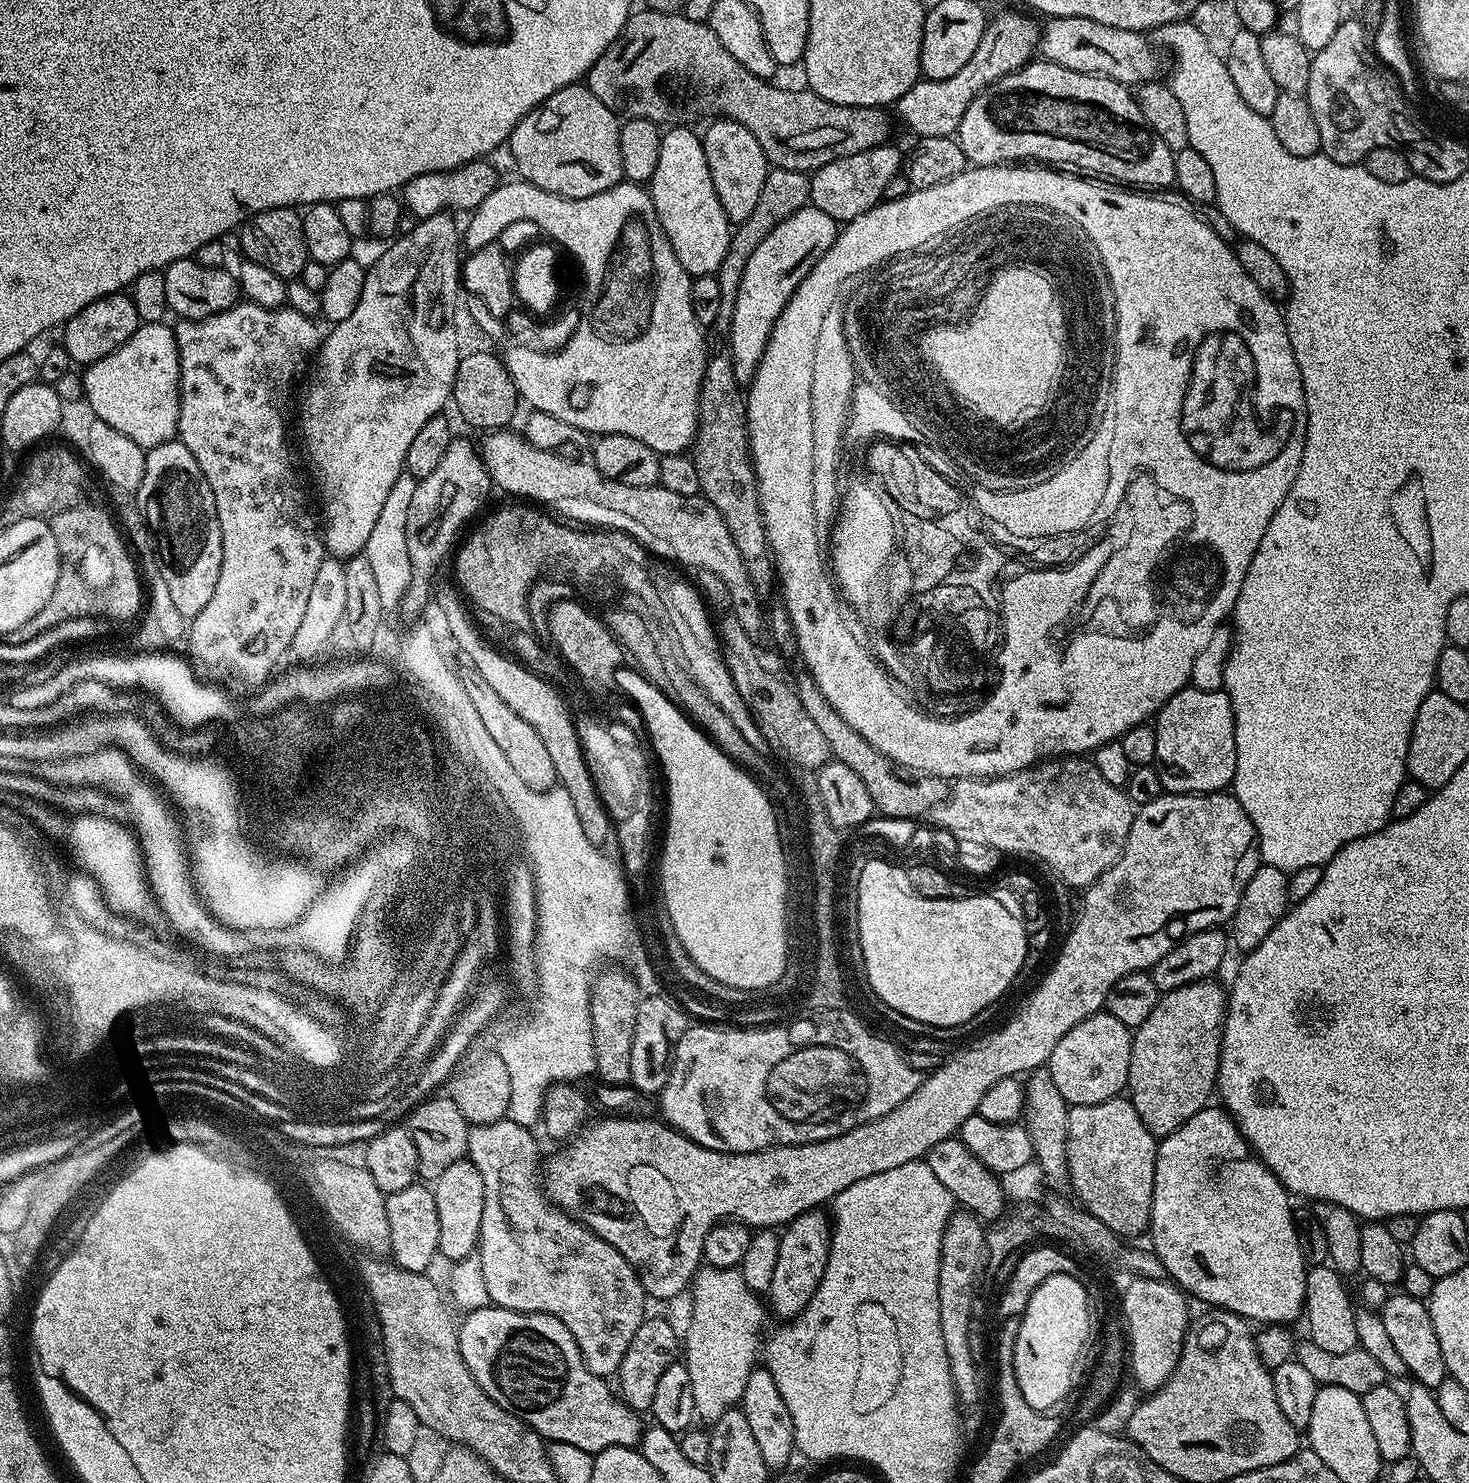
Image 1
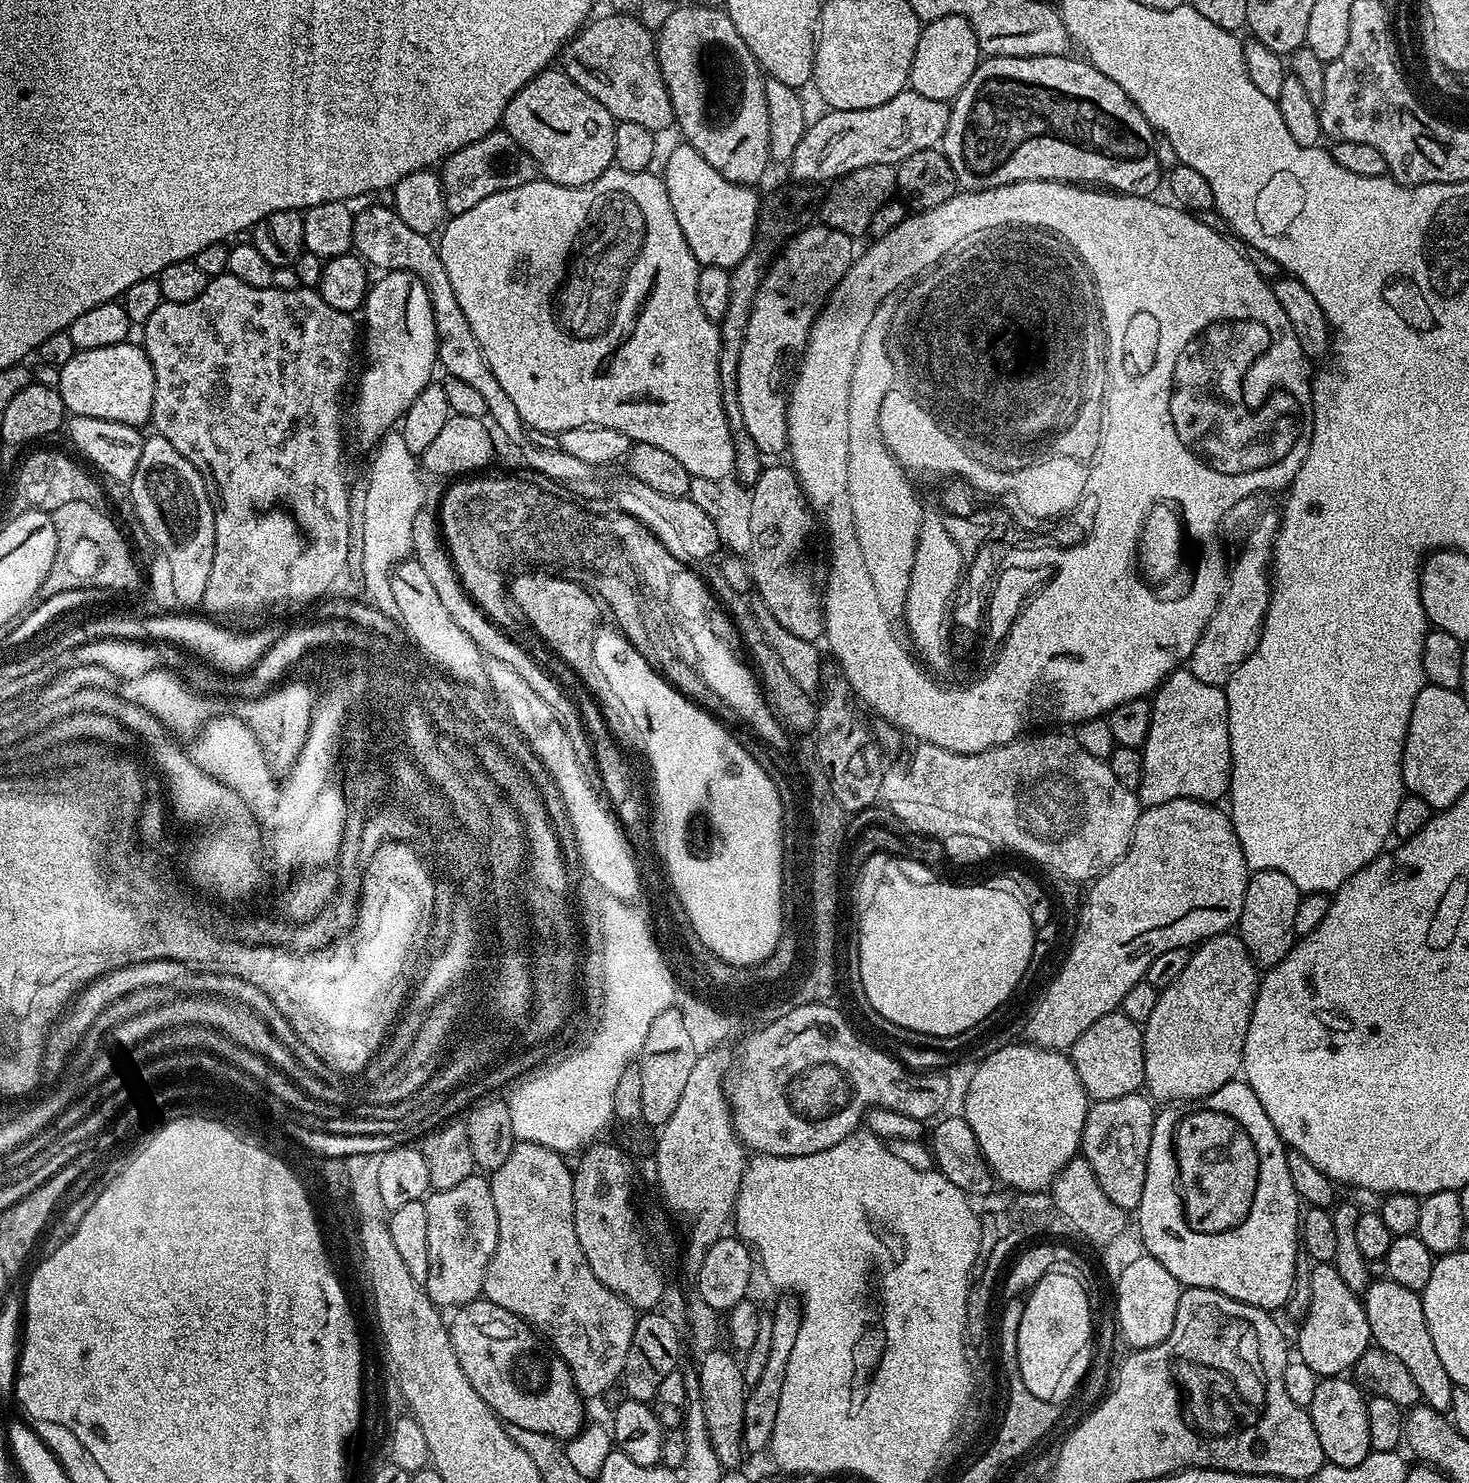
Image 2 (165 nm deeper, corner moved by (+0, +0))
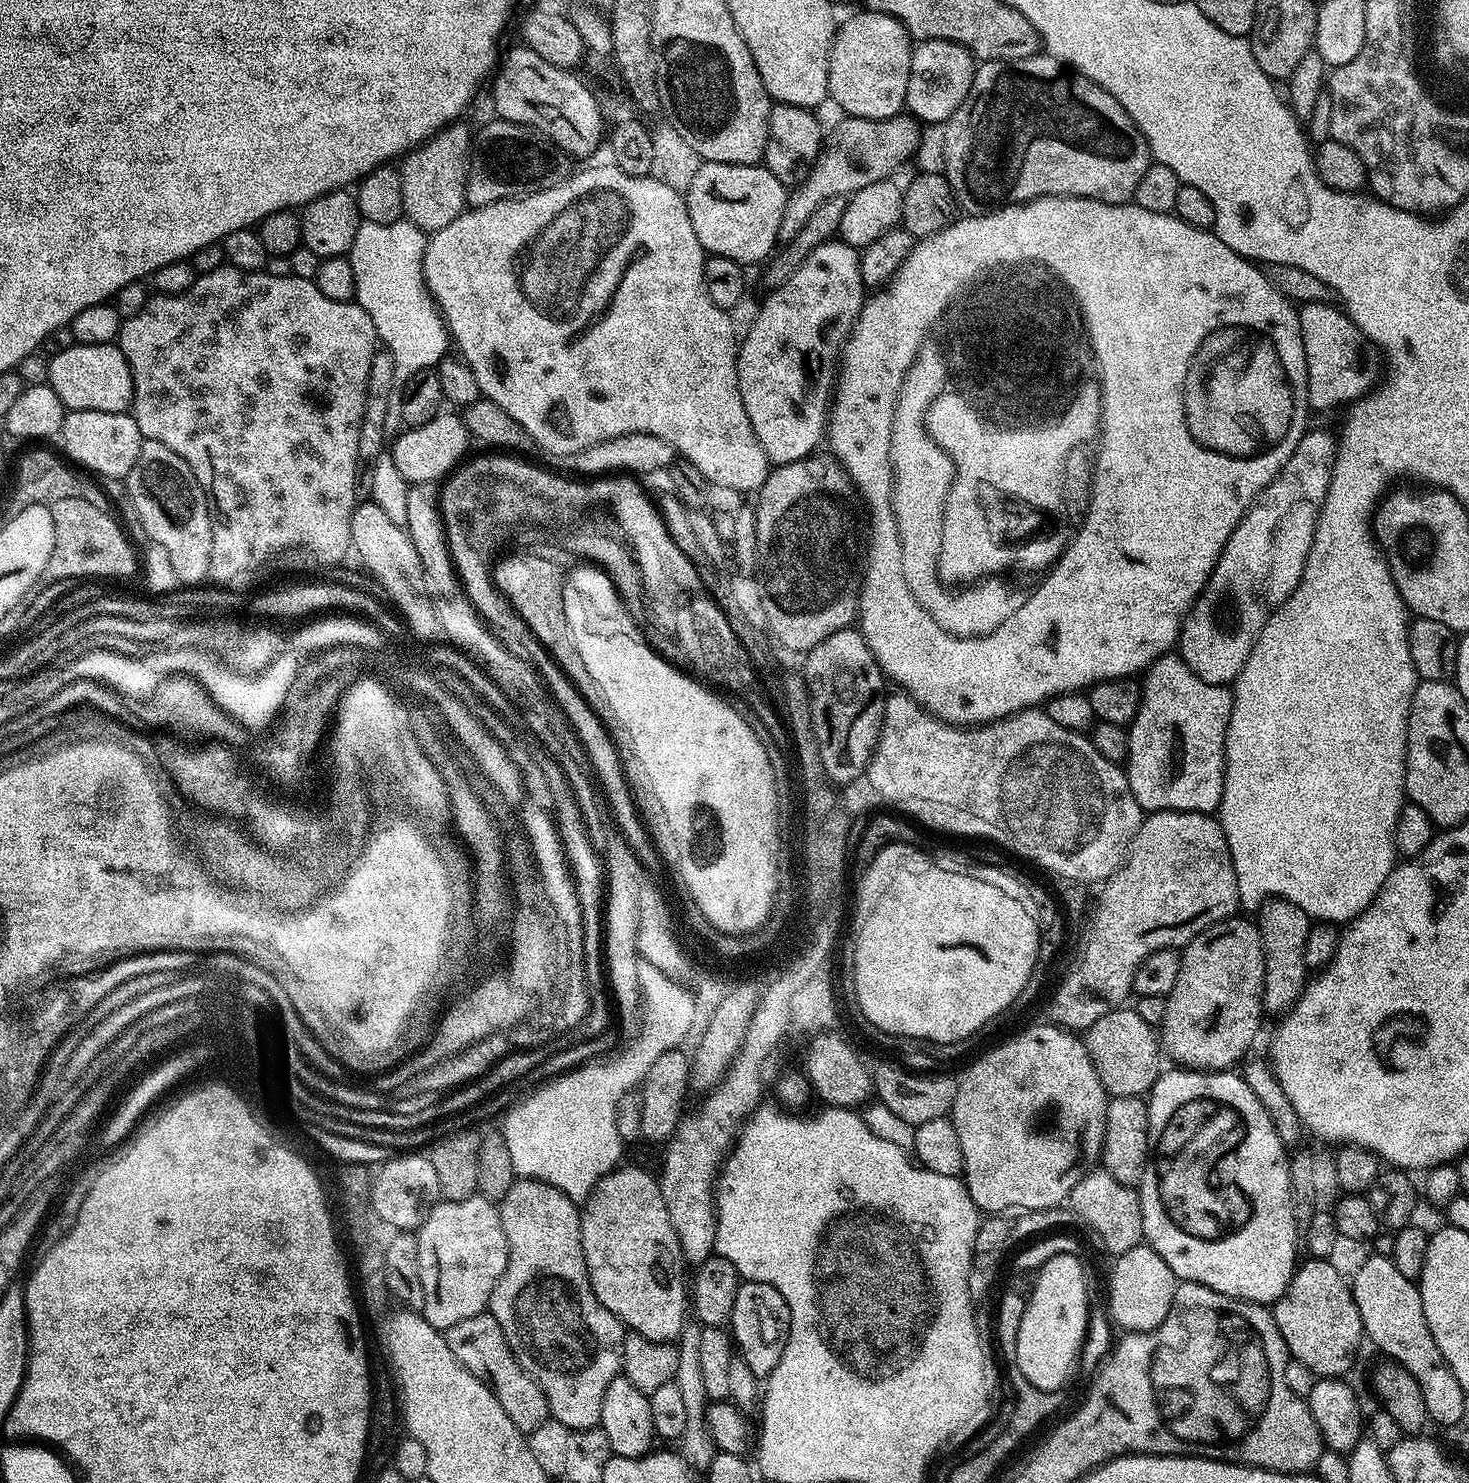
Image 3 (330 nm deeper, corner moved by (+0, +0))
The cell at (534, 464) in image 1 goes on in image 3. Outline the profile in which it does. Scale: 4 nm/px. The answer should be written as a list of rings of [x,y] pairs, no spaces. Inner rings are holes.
[[[442,410],[430,422],[401,431],[392,442],[393,446],[391,443],[390,453],[394,464],[409,485],[432,484],[440,479],[443,481],[469,455],[470,437],[463,415],[448,411],[452,410]]]

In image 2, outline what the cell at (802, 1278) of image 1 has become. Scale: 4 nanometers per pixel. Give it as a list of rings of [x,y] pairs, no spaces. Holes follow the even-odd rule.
[[[799,1299],[780,1300],[770,1309],[770,1358],[766,1358],[766,1370],[762,1370],[756,1384],[747,1389],[744,1398],[744,1435],[745,1453],[760,1452],[769,1447],[774,1434],[774,1422],[778,1418],[778,1402],[782,1398],[782,1382],[786,1382],[786,1362],[790,1362],[790,1350],[794,1350],[794,1341],[798,1338],[798,1330],[804,1317],[802,1304]]]

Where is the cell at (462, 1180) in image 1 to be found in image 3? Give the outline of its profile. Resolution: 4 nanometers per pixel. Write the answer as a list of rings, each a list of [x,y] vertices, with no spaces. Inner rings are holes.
[[[479,1194],[465,1200],[441,1199],[428,1211],[416,1241],[424,1295],[422,1314],[430,1326],[447,1330],[487,1309],[490,1294],[508,1265],[506,1234],[493,1201]]]

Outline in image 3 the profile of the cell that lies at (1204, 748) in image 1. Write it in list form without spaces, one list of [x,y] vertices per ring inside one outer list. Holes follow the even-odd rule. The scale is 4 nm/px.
[[[1169,654],[1160,656],[1152,664],[1149,664],[1142,676],[1142,691],[1140,693],[1140,709],[1138,714],[1132,719],[1132,723],[1128,728],[1128,737],[1130,738],[1130,750],[1128,751],[1128,759],[1126,761],[1126,775],[1128,785],[1134,794],[1134,798],[1140,803],[1141,809],[1145,813],[1154,812],[1202,812],[1212,814],[1220,807],[1220,799],[1224,793],[1224,743],[1226,742],[1226,730],[1230,722],[1230,714],[1232,713],[1232,689],[1222,684],[1211,684],[1210,682],[1202,682],[1202,678],[1198,678],[1198,674],[1194,674],[1194,670],[1190,670],[1190,666],[1186,666],[1186,662],[1179,654]]]

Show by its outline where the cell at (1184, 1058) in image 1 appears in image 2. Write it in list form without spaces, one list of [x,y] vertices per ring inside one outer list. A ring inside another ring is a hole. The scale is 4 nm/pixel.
[[[1231,931],[1223,932],[1203,941],[1189,955],[1186,970],[1182,970],[1182,974],[1178,974],[1178,978],[1174,978],[1174,982],[1170,982],[1170,986],[1162,989],[1158,998],[1158,1006],[1154,1006],[1150,1018],[1142,1025],[1144,1034],[1144,1088],[1153,1101],[1184,1100],[1180,1102],[1195,1102],[1202,1100],[1205,1096],[1214,1094],[1214,1090],[1222,1090],[1222,1086],[1233,1083],[1241,1075],[1244,1047],[1246,1046],[1246,1030],[1250,1026],[1250,1014],[1254,1010],[1256,992],[1260,989],[1261,979],[1261,973],[1258,971],[1257,965],[1253,964],[1252,956],[1248,953],[1248,947],[1241,942],[1239,935],[1233,934]]]

